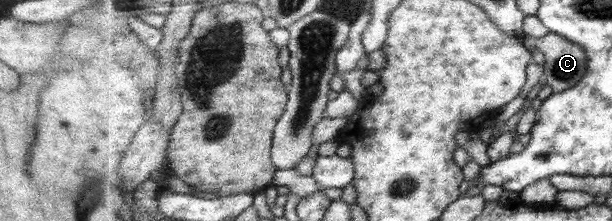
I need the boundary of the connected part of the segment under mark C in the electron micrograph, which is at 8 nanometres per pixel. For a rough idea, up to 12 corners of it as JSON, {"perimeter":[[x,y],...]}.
{"perimeter":[[555,33],[519,37],[544,53],[547,83],[563,93],[588,74],[588,51]]}

